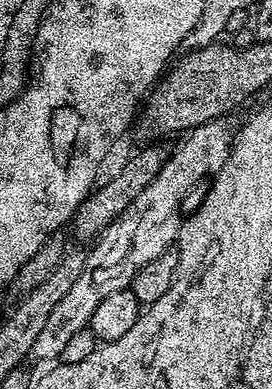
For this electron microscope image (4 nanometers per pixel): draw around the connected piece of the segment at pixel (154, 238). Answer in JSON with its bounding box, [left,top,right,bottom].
[32,117,235,359]

